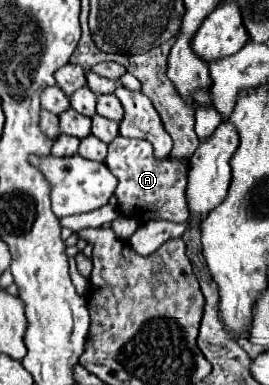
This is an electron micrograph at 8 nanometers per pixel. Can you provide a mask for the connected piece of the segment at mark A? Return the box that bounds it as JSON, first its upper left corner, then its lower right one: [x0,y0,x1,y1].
[106,136,188,224]

